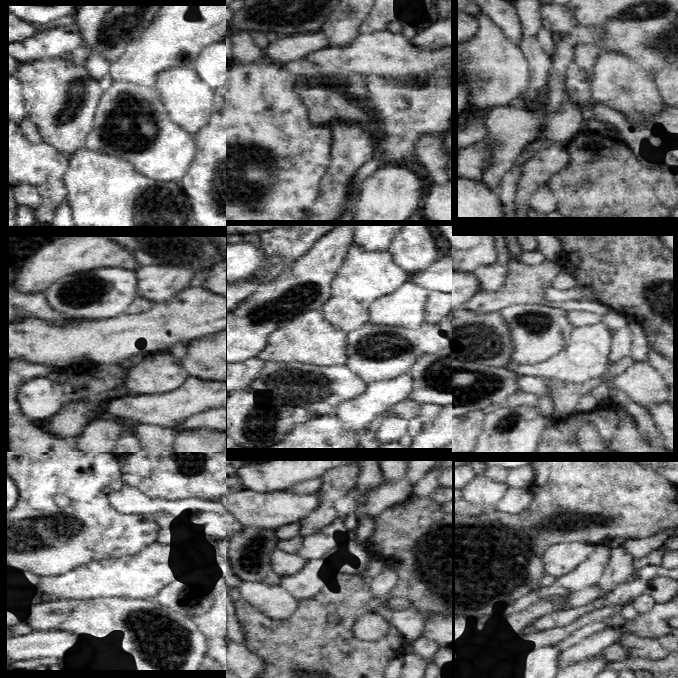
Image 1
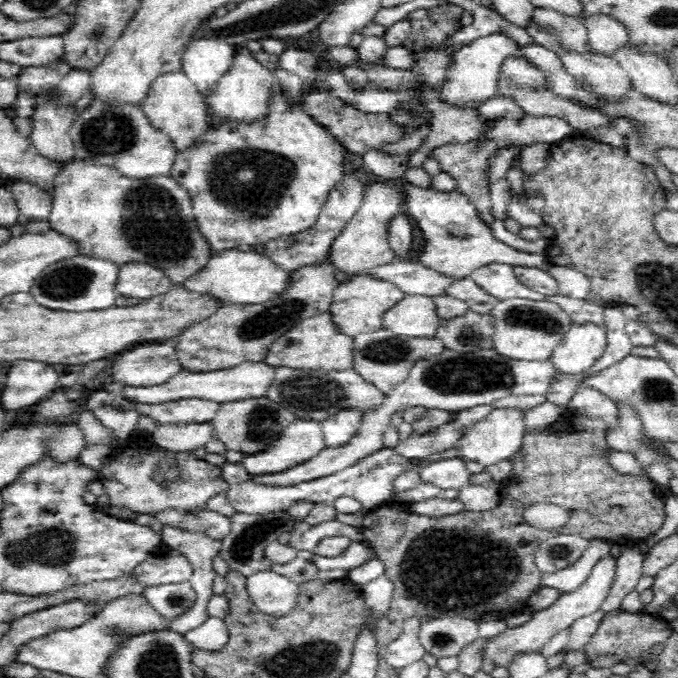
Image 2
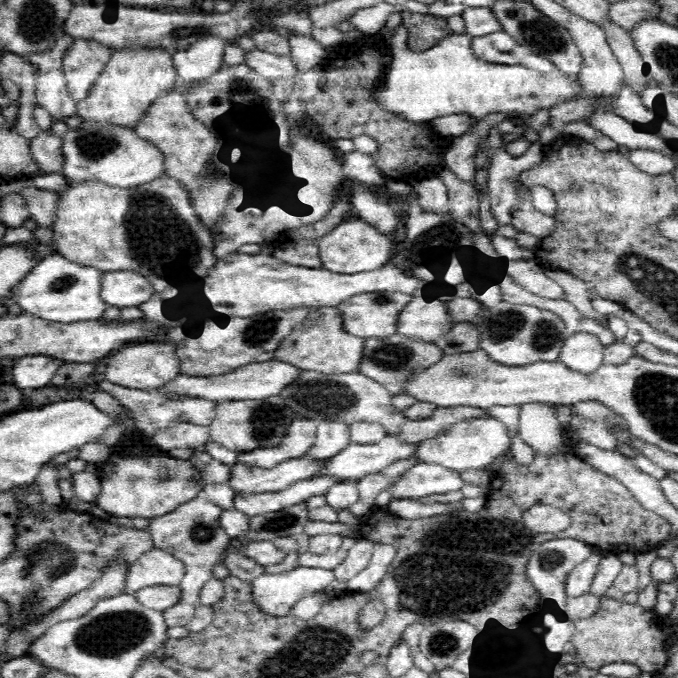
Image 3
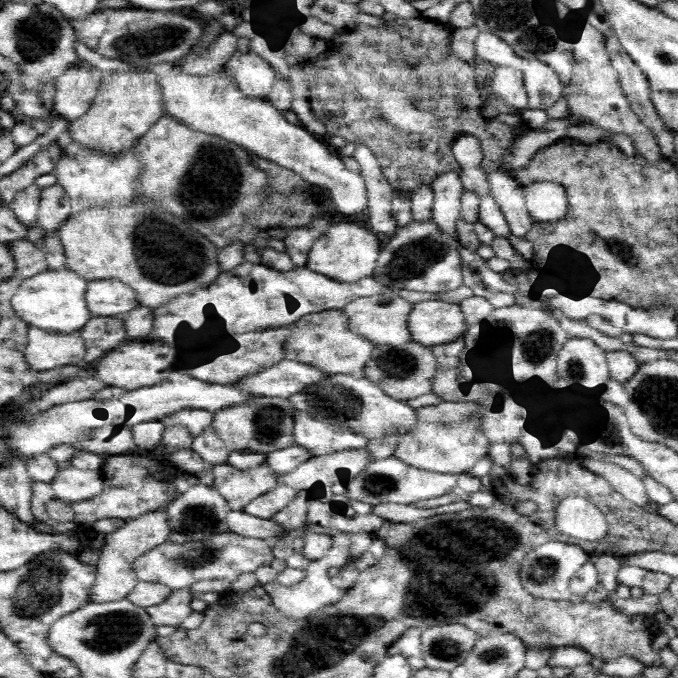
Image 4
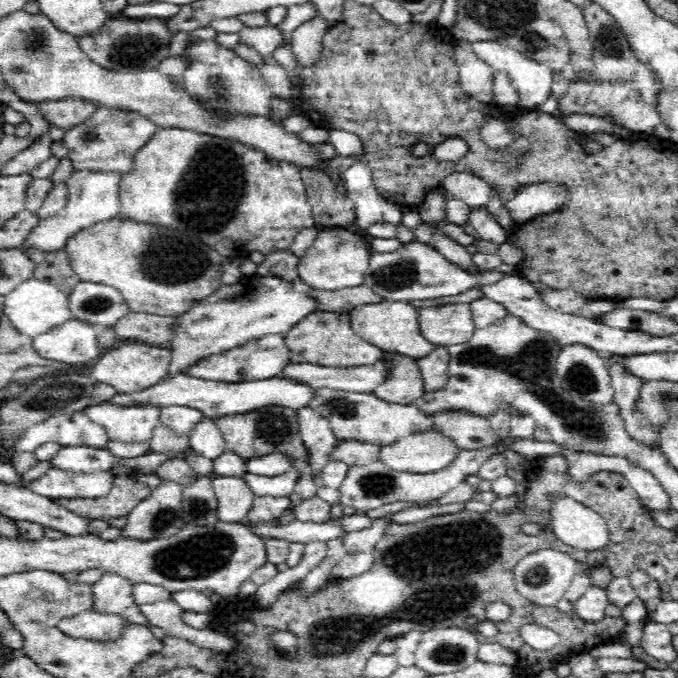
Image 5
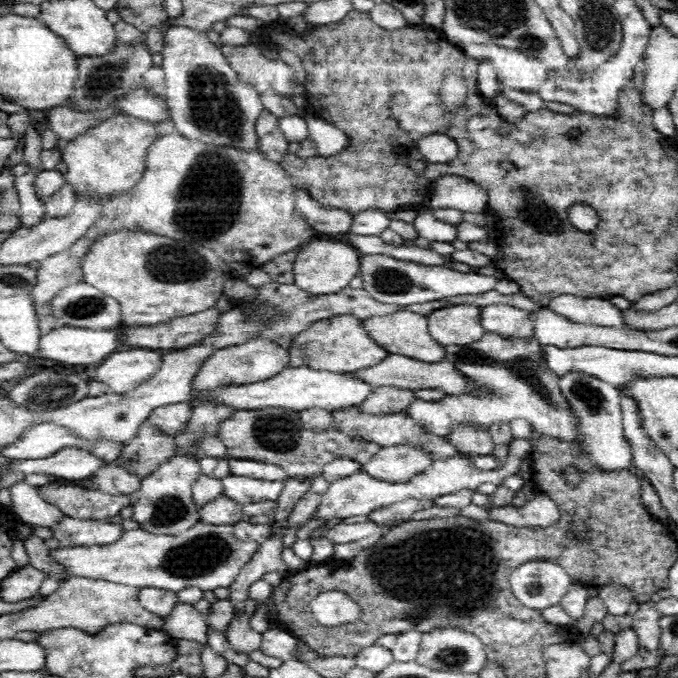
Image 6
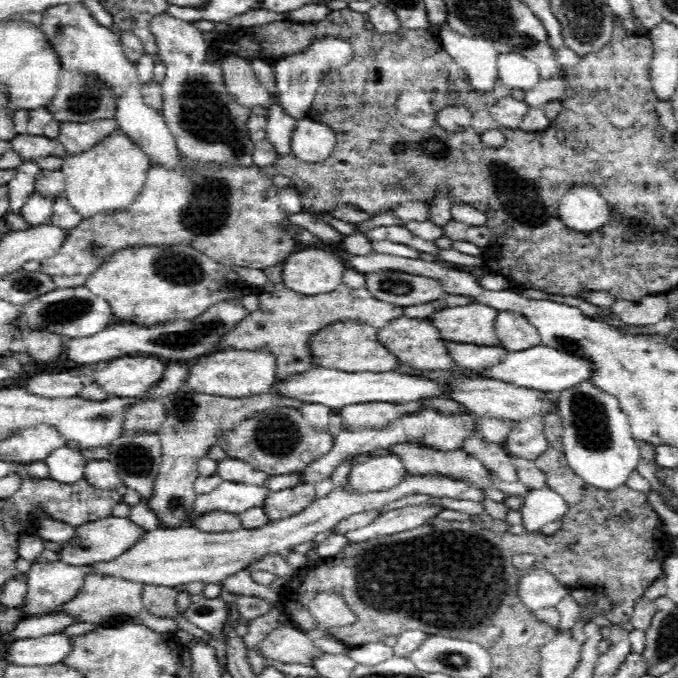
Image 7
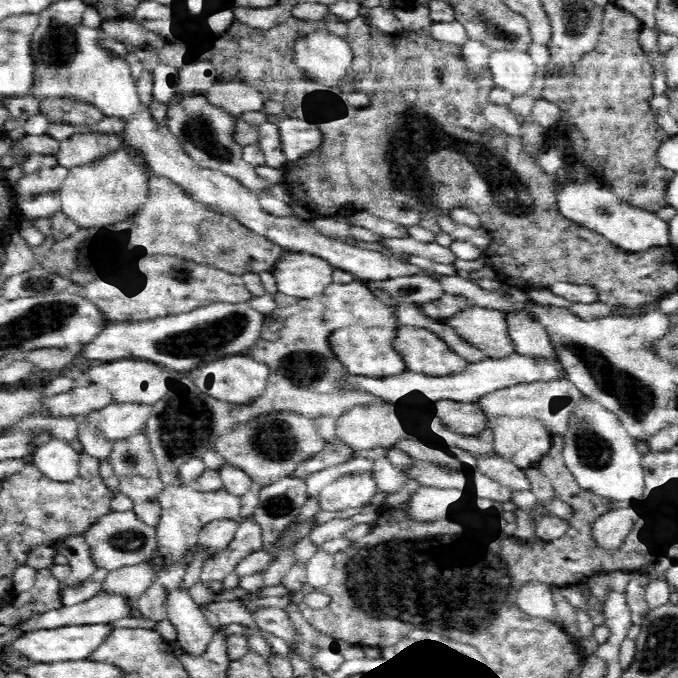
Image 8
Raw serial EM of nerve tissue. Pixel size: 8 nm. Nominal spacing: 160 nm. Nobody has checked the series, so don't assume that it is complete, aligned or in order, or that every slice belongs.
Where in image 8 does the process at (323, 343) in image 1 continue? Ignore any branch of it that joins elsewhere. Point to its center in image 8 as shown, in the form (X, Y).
(364, 351)

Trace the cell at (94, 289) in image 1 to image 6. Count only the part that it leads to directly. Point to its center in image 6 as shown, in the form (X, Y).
(14, 317)

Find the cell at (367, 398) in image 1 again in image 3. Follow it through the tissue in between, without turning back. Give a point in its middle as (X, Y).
(332, 437)

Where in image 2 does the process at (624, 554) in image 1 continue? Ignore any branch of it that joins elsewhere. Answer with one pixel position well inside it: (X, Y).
(588, 599)

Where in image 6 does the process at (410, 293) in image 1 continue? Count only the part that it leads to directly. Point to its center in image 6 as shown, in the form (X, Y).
(453, 326)

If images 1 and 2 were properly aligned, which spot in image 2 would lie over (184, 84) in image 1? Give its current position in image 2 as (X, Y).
(175, 78)

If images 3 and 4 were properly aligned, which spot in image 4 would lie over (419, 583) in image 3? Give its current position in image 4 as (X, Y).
(419, 583)

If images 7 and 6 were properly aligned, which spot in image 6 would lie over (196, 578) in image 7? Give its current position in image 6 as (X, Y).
(196, 578)

